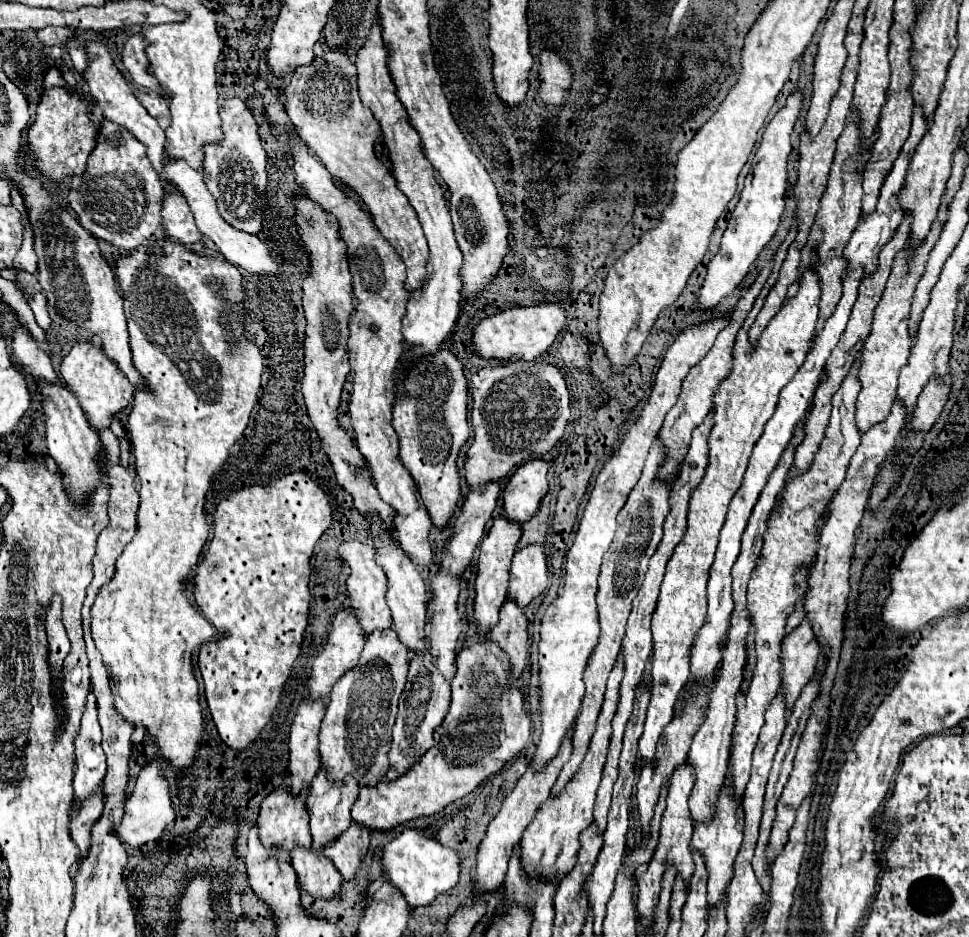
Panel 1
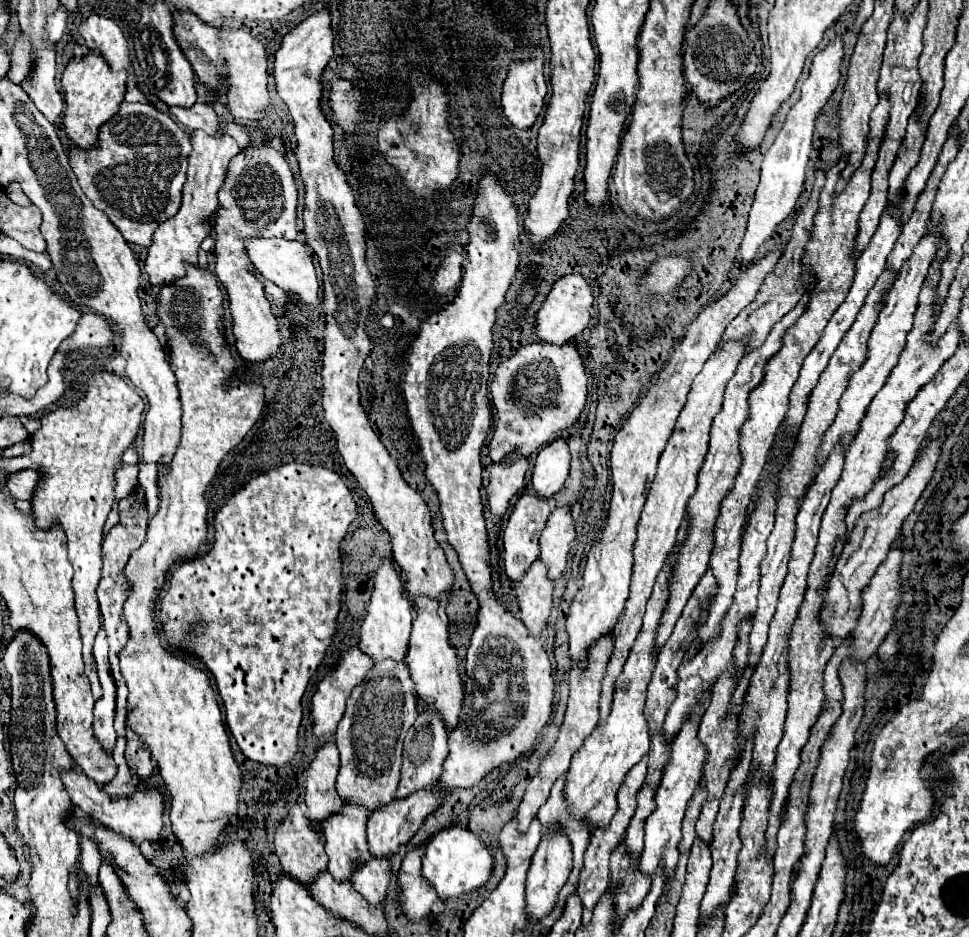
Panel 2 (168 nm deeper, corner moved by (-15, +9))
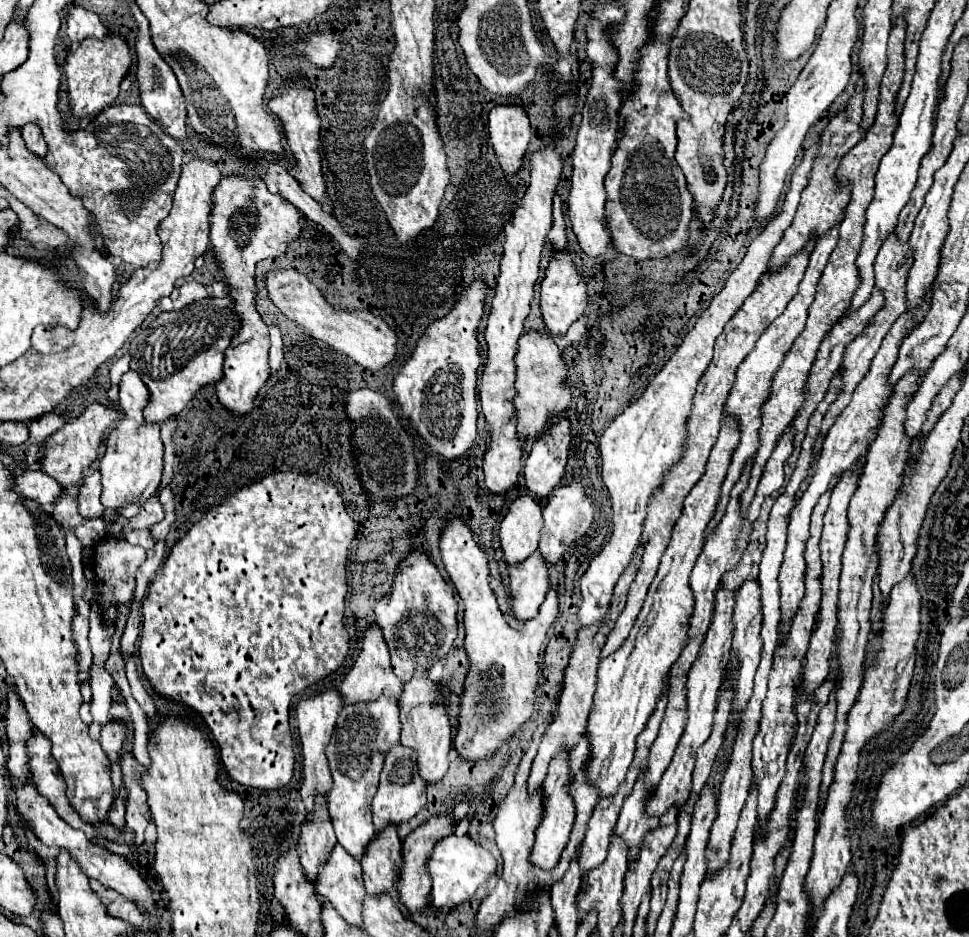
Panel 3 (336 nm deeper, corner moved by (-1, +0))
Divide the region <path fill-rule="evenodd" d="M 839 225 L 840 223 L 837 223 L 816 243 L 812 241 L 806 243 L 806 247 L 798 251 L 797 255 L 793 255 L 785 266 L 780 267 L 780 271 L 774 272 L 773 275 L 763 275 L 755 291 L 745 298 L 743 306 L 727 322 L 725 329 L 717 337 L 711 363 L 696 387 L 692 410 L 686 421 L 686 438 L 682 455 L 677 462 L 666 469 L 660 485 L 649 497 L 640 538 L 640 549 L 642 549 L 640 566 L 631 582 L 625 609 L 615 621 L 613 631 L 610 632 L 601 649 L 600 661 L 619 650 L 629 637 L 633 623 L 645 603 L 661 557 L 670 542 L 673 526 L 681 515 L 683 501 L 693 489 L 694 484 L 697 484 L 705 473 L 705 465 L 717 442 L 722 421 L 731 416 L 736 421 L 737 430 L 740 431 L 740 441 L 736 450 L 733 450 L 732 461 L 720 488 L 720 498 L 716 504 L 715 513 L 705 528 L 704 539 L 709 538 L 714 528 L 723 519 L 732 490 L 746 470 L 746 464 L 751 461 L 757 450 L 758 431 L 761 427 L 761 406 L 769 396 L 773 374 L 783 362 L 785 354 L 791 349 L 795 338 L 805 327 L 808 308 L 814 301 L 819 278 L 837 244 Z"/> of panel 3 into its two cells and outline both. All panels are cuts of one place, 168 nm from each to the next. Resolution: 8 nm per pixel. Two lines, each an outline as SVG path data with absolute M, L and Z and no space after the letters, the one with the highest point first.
M837 223L829 233L826 233L825 236L822 236L822 238L814 243L814 249L811 251L805 275L803 279L801 279L801 282L799 282L797 294L787 303L784 312L773 320L771 325L764 330L753 350L739 363L733 387L731 387L728 398L725 399L724 419L730 416L735 419L737 430L740 431L740 441L736 446L736 450L733 450L732 461L730 462L724 482L720 488L720 498L716 504L715 513L713 513L713 517L711 517L708 526L705 528L704 539L709 538L714 528L716 528L718 523L721 522L721 519L723 519L735 484L739 482L741 474L746 470L746 464L754 457L758 447L758 431L761 427L761 406L769 396L773 374L776 373L777 368L779 368L779 365L783 362L785 354L791 349L795 338L801 334L805 327L808 308L811 307L814 301L819 278L823 273L827 261L829 261L831 252L833 252L837 244L839 225L840 223Z
M809 241L809 243L806 243L806 247L798 251L797 255L793 255L785 266L780 267L780 271L774 272L773 275L763 275L759 279L755 291L745 298L743 306L727 322L725 329L717 337L711 363L709 363L708 368L705 370L704 375L701 376L700 382L698 382L696 387L696 395L694 395L692 401L692 410L688 415L688 421L686 421L686 438L684 440L682 455L677 462L674 462L669 469L666 469L660 485L658 485L658 488L649 497L649 503L646 507L646 518L643 521L640 538L640 549L642 549L640 566L633 582L631 582L625 609L623 609L619 618L615 621L613 631L610 632L605 645L601 649L600 661L607 659L610 654L619 650L629 637L633 623L635 623L635 619L637 619L637 615L641 611L643 603L645 603L649 586L651 585L651 581L653 581L655 573L657 573L661 557L663 557L670 542L673 526L676 524L678 516L681 515L683 501L685 501L689 491L693 489L694 484L697 484L702 474L705 473L705 465L707 465L711 450L715 442L717 442L722 421L724 421L725 399L728 398L731 387L733 387L739 363L753 350L764 330L784 312L787 303L797 294L799 282L801 282L801 279L805 275L805 270L809 264L809 258L813 249L814 243Z

